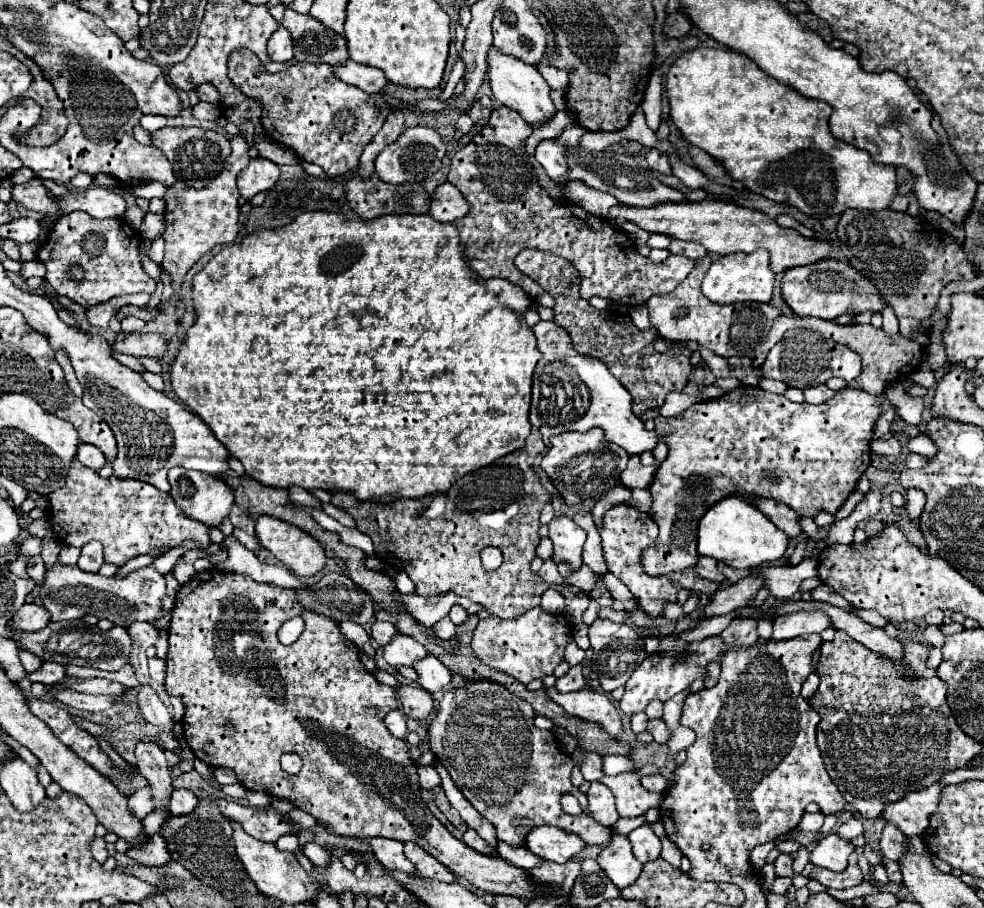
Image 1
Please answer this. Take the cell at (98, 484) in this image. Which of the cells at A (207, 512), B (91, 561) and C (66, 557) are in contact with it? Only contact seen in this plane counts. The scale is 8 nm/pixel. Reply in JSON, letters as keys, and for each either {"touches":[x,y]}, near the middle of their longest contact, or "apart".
{"A":{"touches":[185,514]},"B":{"touches":[99,543]},"C":{"touches":[72,545]}}

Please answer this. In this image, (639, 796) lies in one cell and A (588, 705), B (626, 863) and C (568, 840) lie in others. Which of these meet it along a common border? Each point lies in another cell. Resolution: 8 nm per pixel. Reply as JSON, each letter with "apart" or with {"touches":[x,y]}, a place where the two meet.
{"A":"apart","B":"apart","C":"apart"}

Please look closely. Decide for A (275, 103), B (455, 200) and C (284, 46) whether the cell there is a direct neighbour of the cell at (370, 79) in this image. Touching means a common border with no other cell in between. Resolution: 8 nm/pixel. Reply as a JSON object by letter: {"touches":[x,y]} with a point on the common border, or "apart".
{"A":{"touches":[353,85]},"B":"apart","C":"apart"}

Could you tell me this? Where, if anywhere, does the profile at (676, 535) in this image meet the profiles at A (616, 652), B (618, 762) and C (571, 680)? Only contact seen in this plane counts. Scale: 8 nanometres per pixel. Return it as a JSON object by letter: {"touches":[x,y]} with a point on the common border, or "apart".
{"A":"apart","B":"apart","C":"apart"}

